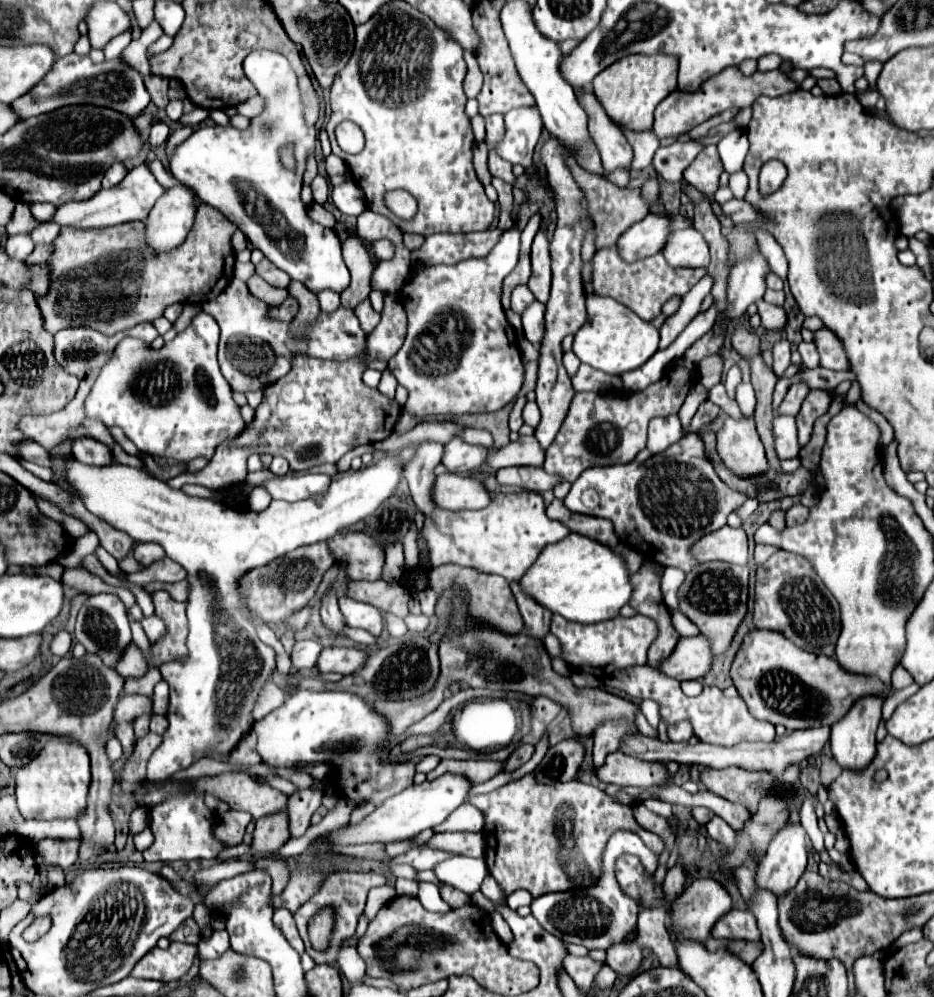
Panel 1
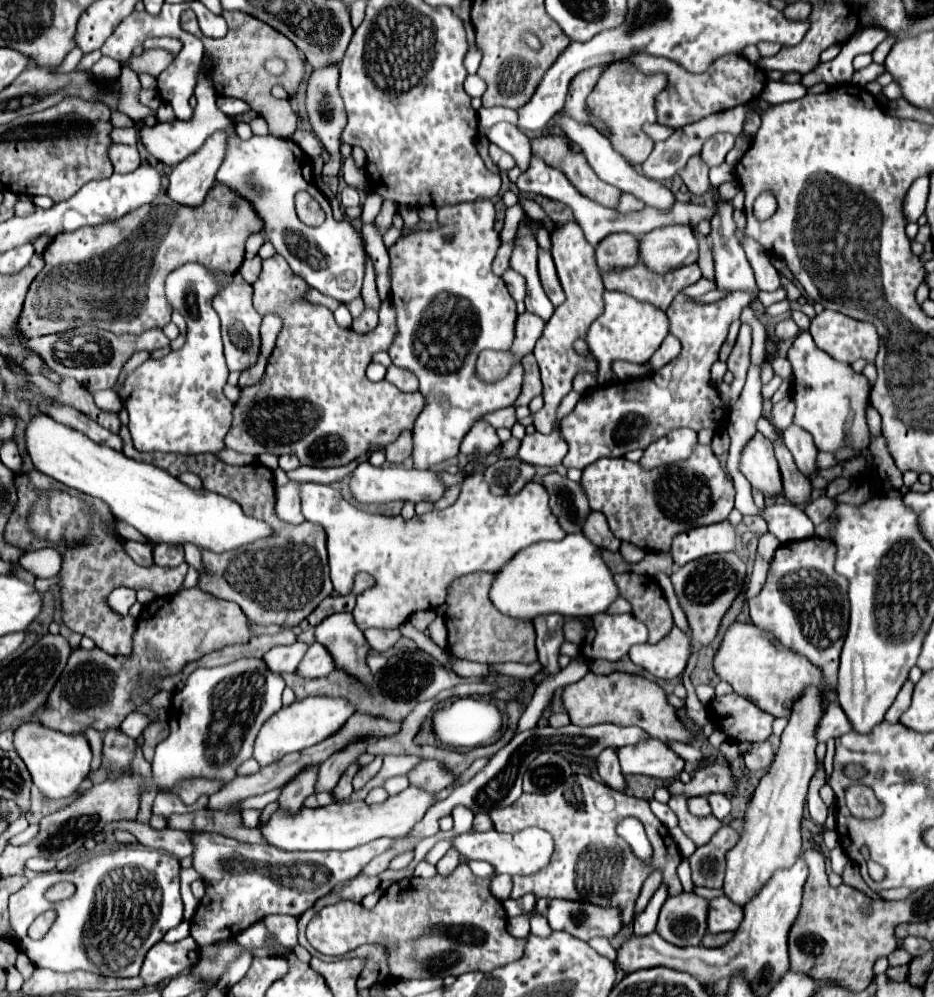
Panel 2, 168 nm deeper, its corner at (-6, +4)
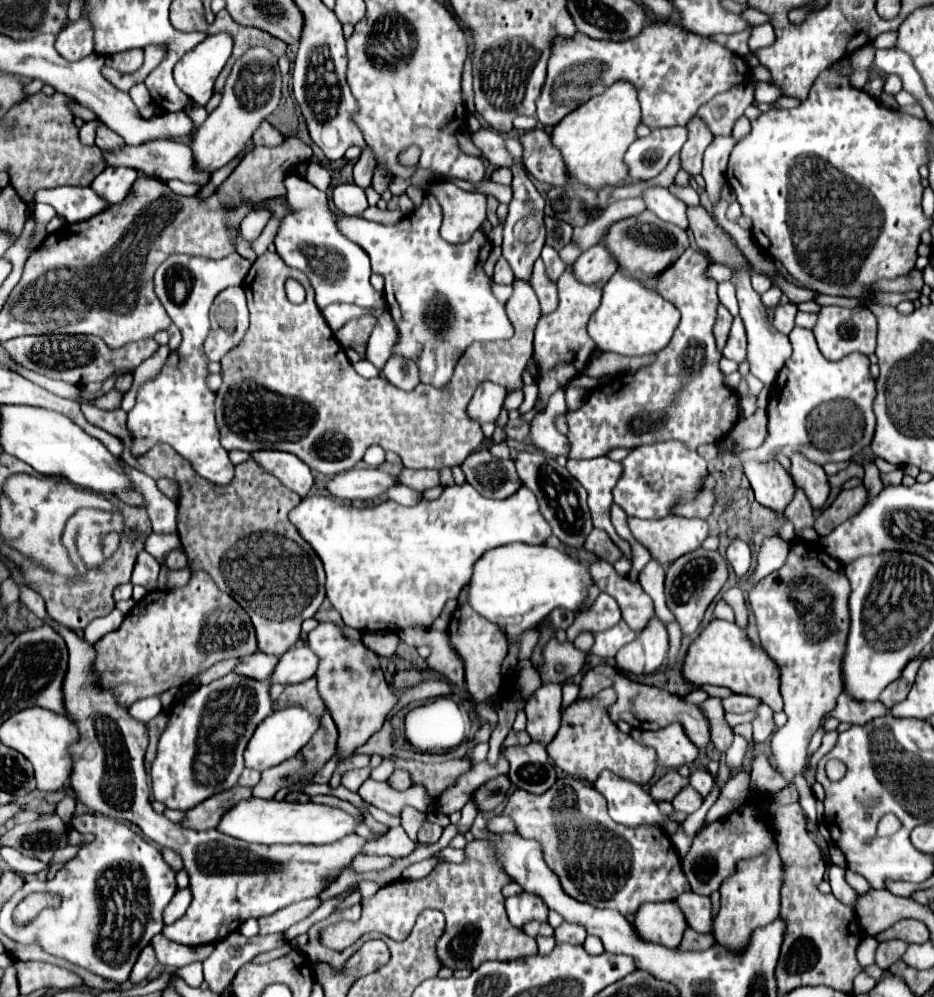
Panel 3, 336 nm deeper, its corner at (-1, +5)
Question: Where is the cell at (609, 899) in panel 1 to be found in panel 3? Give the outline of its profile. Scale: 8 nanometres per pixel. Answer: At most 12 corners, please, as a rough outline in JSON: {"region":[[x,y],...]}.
{"region":[[579,924],[555,928],[557,944],[583,944],[587,932]]}

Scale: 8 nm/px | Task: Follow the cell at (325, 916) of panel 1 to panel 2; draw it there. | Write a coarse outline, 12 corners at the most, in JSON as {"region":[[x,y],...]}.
{"region":[[490,879],[392,883],[308,923],[316,951],[384,945],[394,981],[518,961]]}

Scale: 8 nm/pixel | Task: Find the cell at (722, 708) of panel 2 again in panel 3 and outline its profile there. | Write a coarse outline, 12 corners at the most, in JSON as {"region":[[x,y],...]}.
{"region":[[767,704],[757,708],[753,720],[755,742],[765,742],[777,730],[773,710]]}

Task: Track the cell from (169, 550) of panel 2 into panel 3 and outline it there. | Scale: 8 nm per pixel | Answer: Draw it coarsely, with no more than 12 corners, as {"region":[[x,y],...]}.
{"region":[[181,550],[167,554],[169,570],[187,568],[187,556]]}

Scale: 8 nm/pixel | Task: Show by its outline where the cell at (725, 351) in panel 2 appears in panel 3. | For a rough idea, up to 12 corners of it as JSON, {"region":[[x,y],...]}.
{"region":[[725,306],[717,308],[713,328],[719,350],[727,342],[733,316]]}

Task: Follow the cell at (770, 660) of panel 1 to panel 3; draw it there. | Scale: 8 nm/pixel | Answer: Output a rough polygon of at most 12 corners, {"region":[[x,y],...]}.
{"region":[[711,620],[681,674],[781,710],[777,664],[733,622]]}

